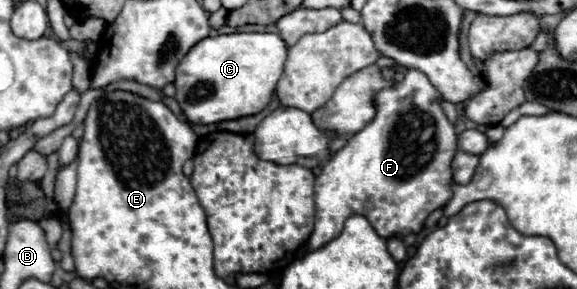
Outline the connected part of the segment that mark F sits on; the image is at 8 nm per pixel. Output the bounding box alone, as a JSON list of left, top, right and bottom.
[307,70,457,250]

